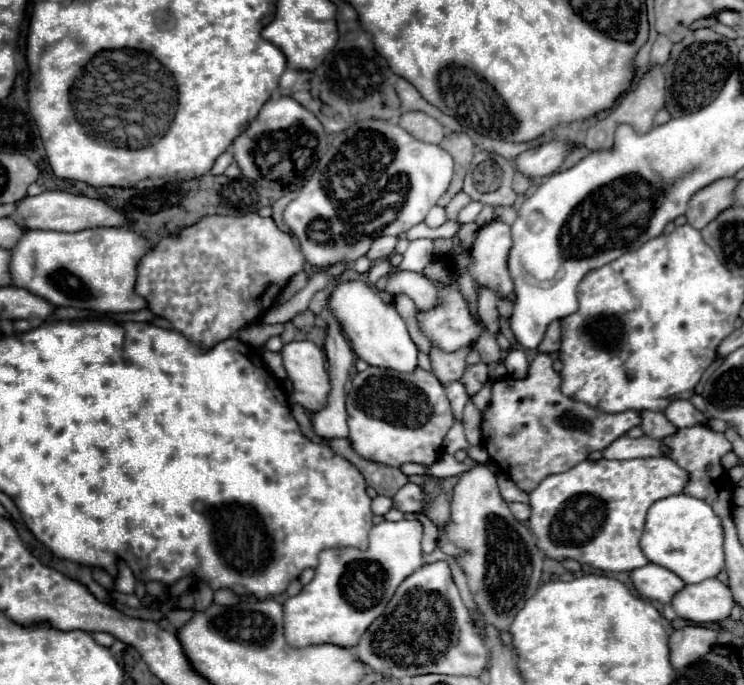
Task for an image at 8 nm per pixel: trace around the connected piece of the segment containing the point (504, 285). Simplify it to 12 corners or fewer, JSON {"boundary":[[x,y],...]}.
{"boundary":[[490,221],[470,251],[474,283],[514,299],[510,227]]}

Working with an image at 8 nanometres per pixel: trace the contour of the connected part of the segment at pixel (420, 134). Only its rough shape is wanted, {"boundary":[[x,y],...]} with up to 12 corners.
{"boundary":[[420,111],[402,113],[398,125],[424,143],[440,143],[444,127]]}

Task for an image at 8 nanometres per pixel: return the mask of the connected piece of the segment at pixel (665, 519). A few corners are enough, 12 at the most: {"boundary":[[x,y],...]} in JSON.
{"boundary":[[678,493],[654,503],[640,547],[684,583],[724,567],[712,507]]}

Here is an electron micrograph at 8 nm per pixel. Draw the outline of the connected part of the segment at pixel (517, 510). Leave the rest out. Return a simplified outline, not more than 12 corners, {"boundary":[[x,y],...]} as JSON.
{"boundary":[[510,503],[510,511],[518,521],[528,521],[530,505]]}

